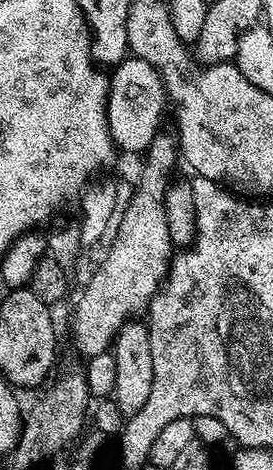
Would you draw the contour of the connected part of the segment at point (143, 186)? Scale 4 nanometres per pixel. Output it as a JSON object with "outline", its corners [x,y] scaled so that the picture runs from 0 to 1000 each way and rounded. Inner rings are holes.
{"outline":[[[582,283],[542,309],[520,338],[524,374],[509,389],[491,391],[484,426],[447,464],[443,487],[410,521],[388,528],[377,562],[337,581],[333,596],[308,606],[275,645],[275,738],[304,760],[410,745],[436,702],[549,655],[557,632],[590,615],[626,568],[634,519],[604,457],[604,411],[641,338],[648,347],[645,289]]]}

